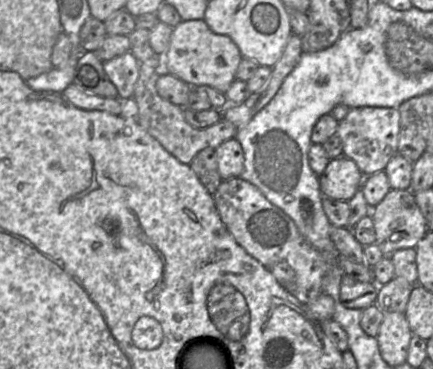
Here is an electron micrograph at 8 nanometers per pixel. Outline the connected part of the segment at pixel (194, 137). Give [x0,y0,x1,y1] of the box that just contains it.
[134,63,238,165]

